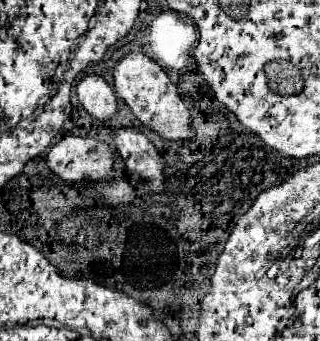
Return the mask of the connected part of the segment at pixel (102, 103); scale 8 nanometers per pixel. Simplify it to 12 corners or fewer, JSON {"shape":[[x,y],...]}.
{"shape":[[98,75],[78,81],[84,109],[98,121],[112,119],[118,103]]}

